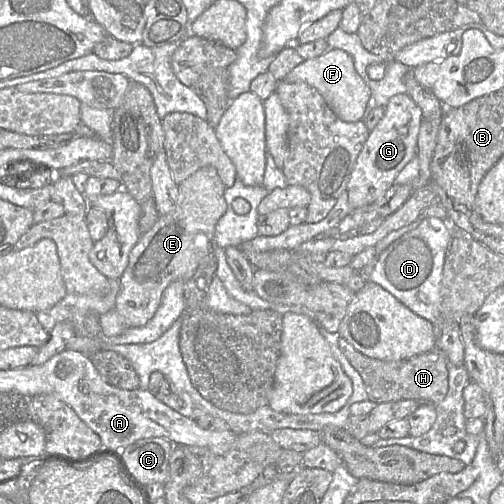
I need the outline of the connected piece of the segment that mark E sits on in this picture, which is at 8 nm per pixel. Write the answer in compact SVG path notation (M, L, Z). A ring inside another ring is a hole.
M214 167L200 168L178 185L176 208L160 216L154 226L141 235L119 278L120 291L114 307L128 328L146 325L157 311L168 285L177 280L186 283L205 254L213 248L216 225L227 209L225 190L226 186Z

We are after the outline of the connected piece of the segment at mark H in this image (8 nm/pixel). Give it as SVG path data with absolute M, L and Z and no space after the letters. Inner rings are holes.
M344 337L339 338L338 345L361 376L368 395L367 399L376 404L403 399L437 404L445 397L448 388L447 359L443 351L437 346L430 351L407 359L384 361L365 356Z

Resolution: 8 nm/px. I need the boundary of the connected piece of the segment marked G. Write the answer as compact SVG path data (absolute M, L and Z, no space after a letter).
M407 93L390 98L383 118L369 133L358 155L347 184L346 192L352 210L374 203L395 184L398 174L417 153L421 123L422 111Z

